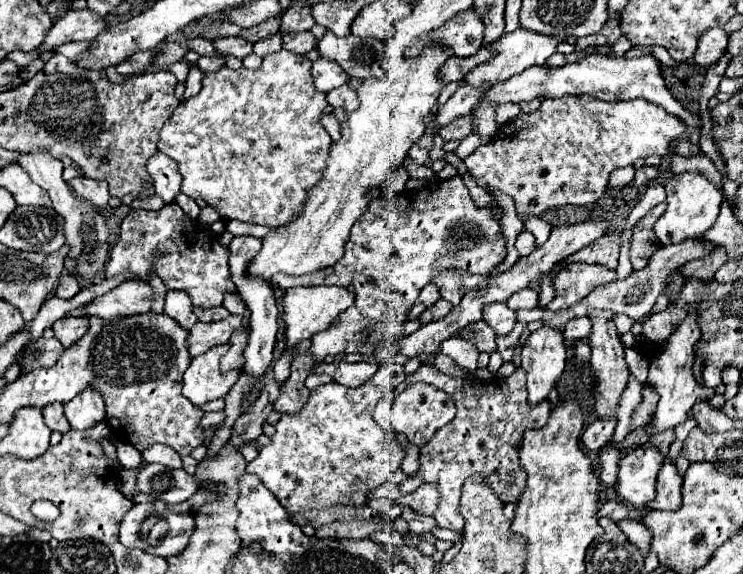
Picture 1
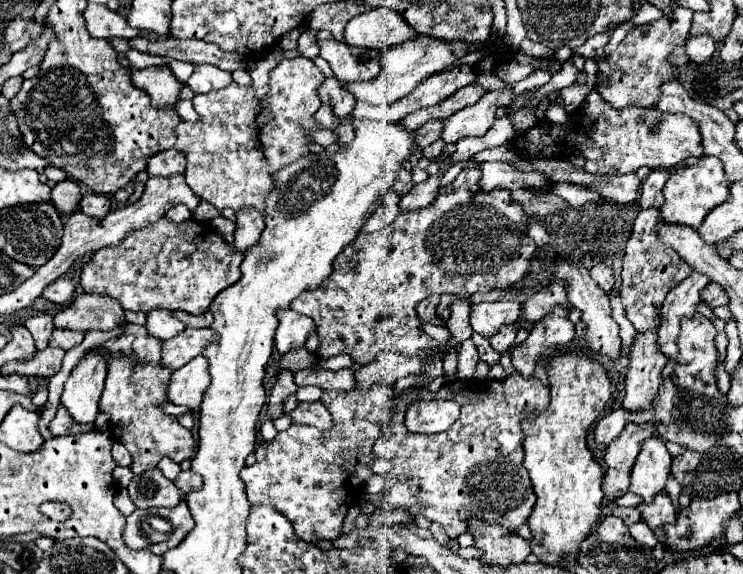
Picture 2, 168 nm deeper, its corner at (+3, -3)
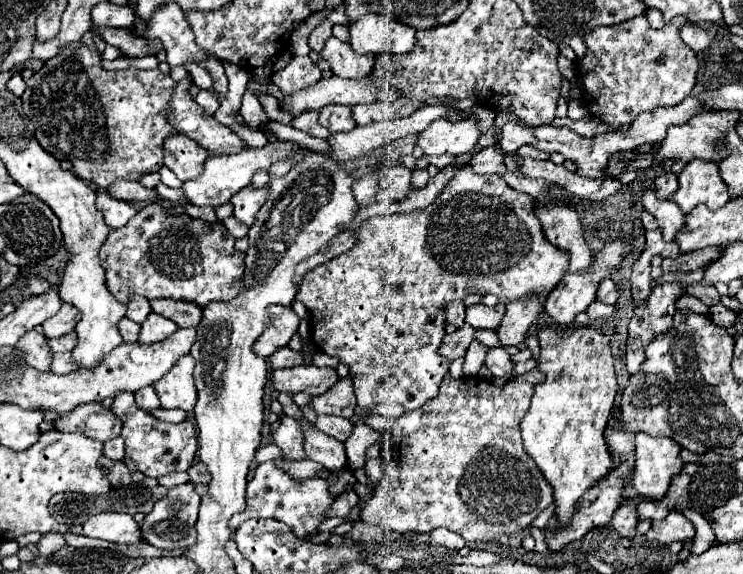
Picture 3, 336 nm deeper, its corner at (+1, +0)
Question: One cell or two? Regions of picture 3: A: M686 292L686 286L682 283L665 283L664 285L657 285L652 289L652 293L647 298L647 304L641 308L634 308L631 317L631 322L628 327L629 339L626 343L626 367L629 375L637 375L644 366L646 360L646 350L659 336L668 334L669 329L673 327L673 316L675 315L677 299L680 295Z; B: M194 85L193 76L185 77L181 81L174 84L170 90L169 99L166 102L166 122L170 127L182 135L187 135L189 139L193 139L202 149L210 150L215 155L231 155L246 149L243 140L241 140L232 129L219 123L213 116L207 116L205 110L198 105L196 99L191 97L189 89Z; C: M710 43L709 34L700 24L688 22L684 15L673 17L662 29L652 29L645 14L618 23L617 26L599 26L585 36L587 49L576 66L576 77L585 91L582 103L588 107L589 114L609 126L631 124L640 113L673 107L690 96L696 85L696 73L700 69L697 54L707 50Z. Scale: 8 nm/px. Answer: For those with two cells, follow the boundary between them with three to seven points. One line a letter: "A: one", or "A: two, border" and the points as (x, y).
A: one
B: one
C: two, border (687, 22), (680, 28), (678, 34), (696, 54)

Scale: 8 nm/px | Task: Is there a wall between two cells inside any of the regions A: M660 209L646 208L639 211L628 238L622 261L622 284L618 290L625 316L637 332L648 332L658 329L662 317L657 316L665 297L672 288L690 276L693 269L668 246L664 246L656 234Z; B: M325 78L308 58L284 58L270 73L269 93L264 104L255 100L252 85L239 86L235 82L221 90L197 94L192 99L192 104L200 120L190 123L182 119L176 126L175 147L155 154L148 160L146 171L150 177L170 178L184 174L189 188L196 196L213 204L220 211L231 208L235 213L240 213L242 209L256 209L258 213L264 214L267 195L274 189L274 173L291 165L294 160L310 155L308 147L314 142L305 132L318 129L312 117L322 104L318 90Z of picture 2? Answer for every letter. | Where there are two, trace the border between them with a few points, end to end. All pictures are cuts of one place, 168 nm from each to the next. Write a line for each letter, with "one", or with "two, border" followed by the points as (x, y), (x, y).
A: one
B: two, border (173, 147), (178, 149), (186, 158), (184, 173)

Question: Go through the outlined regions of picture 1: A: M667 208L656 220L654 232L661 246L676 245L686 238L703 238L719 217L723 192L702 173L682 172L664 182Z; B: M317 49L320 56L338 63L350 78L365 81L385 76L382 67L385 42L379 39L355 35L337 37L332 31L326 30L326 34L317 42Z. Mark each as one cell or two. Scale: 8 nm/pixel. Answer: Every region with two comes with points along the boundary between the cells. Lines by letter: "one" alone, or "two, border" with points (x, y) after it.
A: one
B: one

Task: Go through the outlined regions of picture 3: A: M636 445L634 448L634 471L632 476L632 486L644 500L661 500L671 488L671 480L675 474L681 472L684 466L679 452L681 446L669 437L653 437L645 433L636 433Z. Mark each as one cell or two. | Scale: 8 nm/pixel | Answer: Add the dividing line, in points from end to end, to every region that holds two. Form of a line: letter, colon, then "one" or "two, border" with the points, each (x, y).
A: one

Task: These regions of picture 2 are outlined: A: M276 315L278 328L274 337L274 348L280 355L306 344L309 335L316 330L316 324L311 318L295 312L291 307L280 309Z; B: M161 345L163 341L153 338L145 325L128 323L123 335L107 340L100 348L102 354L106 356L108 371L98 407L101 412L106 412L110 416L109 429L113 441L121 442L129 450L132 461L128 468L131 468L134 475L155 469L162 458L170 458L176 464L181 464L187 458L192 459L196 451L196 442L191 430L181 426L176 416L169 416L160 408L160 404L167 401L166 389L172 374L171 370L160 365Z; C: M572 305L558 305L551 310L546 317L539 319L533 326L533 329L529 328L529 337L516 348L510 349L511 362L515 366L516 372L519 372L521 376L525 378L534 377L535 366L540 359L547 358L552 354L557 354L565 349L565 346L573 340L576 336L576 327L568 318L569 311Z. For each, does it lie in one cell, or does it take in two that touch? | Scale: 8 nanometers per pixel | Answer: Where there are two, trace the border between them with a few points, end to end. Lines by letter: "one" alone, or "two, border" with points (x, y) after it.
A: one
B: one
C: one

